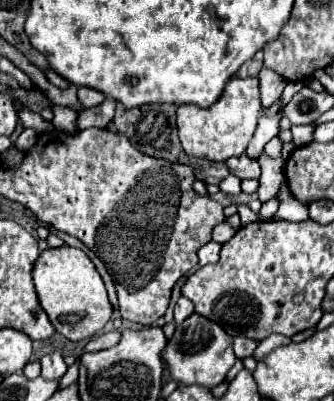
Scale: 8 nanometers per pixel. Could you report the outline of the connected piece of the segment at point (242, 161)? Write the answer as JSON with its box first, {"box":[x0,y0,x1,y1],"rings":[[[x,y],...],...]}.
{"box":[227,155,261,179],"rings":[[[247,155],[241,157],[233,157],[227,161],[227,167],[233,175],[237,175],[239,179],[259,179],[261,175],[261,167],[257,161],[249,159]]]}

